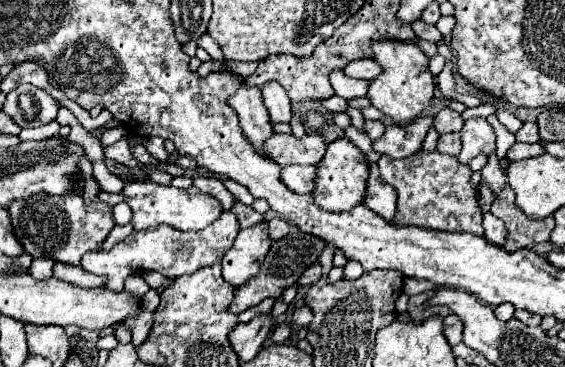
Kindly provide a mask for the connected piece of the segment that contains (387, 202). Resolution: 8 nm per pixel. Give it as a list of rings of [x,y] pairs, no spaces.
[[[372,162],[370,178],[368,178],[368,194],[366,194],[364,204],[390,222],[396,214],[396,200],[398,200],[398,192],[380,178],[378,166],[376,162]]]

